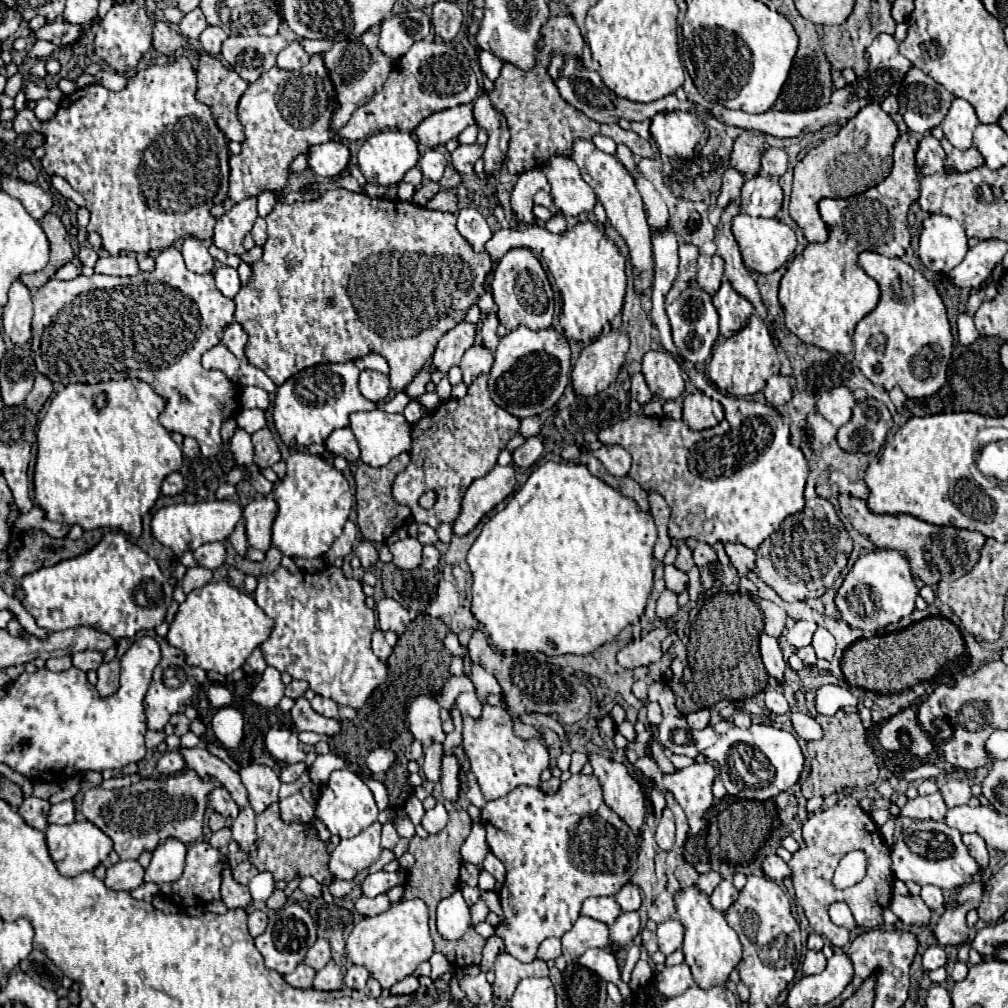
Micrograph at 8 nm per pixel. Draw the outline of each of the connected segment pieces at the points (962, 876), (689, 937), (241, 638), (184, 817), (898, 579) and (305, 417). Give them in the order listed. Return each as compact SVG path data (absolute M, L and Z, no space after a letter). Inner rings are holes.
M915 821L903 829L897 843L891 847L893 875L901 881L915 881L919 885L931 883L941 889L957 889L971 881L979 871L975 859L969 855L961 841L957 829L949 827L945 821Z
M689 885L675 893L675 907L679 921L685 927L683 953L685 963L691 967L695 983L703 989L725 983L729 973L737 967L743 949L737 939L737 933L727 925L723 911L717 911L709 903L709 895L701 895L701 891L697 891L697 885Z
M211 581L187 595L187 601L179 605L175 621L167 633L169 645L181 649L187 655L187 663L205 671L217 671L227 675L247 661L273 631L273 619L261 611L255 599L227 581Z
M187 769L181 777L141 779L123 789L89 789L83 797L83 815L115 843L121 859L137 859L143 849L153 851L163 839L177 837L183 843L195 841L195 819L205 815L207 795L215 785Z
M877 549L855 561L855 565L847 573L843 585L835 595L835 605L849 627L877 631L879 627L909 617L915 609L917 595L919 589L915 585L915 577L911 575L911 567L899 555L899 551Z
M353 361L347 363L323 363L299 371L287 379L275 399L275 427L289 447L309 447L311 443L323 443L333 429L347 427L349 415L357 409L375 409L375 403L367 401L357 387L359 369Z

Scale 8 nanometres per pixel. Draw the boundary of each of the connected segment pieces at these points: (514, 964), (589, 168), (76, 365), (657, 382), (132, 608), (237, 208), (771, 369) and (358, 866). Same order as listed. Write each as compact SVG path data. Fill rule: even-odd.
M507 953L497 955L493 971L495 971L493 995L501 1001L509 1001L517 983L525 977L549 977L549 969L545 961L535 959L533 963L521 963Z
M577 139L573 143L573 159L579 165L583 179L595 189L599 201L603 203L609 223L625 237L625 241L629 245L631 263L633 263L633 269L635 269L635 289L637 289L637 293L647 291L649 281L651 281L651 269L653 269L651 231L649 231L649 225L647 225L641 195L635 187L635 181L631 177L631 173L625 169L625 165L615 155L603 153L601 149L597 149L593 145L593 141L585 141L585 139Z
M167 247L163 249L157 259L155 259L155 269L151 273L137 273L135 277L109 277L109 275L91 275L91 277L85 277L85 275L79 275L77 279L73 281L47 281L43 287L35 289L33 291L33 307L35 307L35 317L33 317L33 337L31 337L31 349L35 353L35 365L39 369L39 373L43 373L45 377L49 377L51 381L57 381L57 383L63 383L63 385L69 385L69 383L93 383L93 375L97 381L107 381L109 377L111 379L125 379L125 377L137 377L145 383L149 383L163 399L165 399L165 409L159 417L161 425L173 433L173 431L179 431L181 435L189 435L193 439L197 439L199 447L201 447L201 453L203 457L213 457L221 451L221 423L225 419L231 419L231 417L237 417L239 411L243 409L241 407L241 387L237 383L233 383L231 379L227 379L227 375L223 371L207 371L201 367L201 355L219 345L221 343L221 335L225 331L227 325L231 325L233 321L233 313L235 313L235 303L227 297L223 297L217 287L215 287L215 279L211 273L203 273L203 275L197 275L193 271L189 271L183 263L183 257L181 257L181 251L177 247Z
M649 351L643 357L643 375L653 395L669 401L685 391L683 369L667 351Z
M105 533L91 551L25 575L19 581L15 595L21 599L23 607L35 617L37 625L47 631L63 631L87 625L111 635L113 639L123 639L135 637L135 633L141 629L155 629L157 625L161 625L165 621L169 605L173 603L173 589L175 585L169 583L169 577L163 575L155 559L151 559L141 547L131 543L121 533Z
M257 197L243 199L217 219L213 243L221 247L225 253L243 255L245 253L243 237L251 231L255 219L257 219ZM229 247L241 247L241 251L231 251Z
M753 315L741 331L733 333L725 343L713 349L713 357L709 363L709 377L723 393L745 397L761 391L765 387L765 381L771 375L779 373L779 367L781 367L779 355L773 345L769 329L759 315Z
M373 823L365 827L359 835L351 839L341 839L341 843L333 849L329 859L329 869L335 879L353 881L357 875L367 871L381 855L379 845L381 823Z

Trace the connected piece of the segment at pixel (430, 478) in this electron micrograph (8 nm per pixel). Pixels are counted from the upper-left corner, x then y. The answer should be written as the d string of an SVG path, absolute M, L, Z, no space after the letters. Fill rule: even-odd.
M481 375L469 385L463 399L443 401L433 413L411 425L411 461L393 481L393 499L411 507L417 523L427 523L433 529L441 523L453 523L461 513L461 501L469 485L495 467L499 451L519 431L521 421L489 399L487 379L489 375ZM427 491L433 491L437 501L431 509L421 509L417 501Z

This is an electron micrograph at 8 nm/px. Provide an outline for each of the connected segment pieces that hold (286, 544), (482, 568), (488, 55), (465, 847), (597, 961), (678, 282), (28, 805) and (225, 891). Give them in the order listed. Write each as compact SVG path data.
M303 449L291 451L285 463L287 473L281 483L273 487L273 499L279 507L271 529L273 545L287 557L311 559L325 555L349 519L353 505L349 483L343 473L327 463L321 455L311 455Z
M547 461L545 465L537 467L529 475L527 483L517 493L513 493L509 497L503 511L495 511L483 523L483 529L481 529L479 537L471 545L469 555L467 555L467 563L469 563L469 569L473 573L471 611L473 611L475 619L479 623L483 623L483 629L491 637L493 645L501 651L529 651L529 653L541 651L545 655L565 655L565 653L587 655L591 651L595 651L597 647L607 645L609 641L620 638L623 629L632 630L632 625L635 622L640 623L641 615L645 611L647 597L649 597L651 587L653 587L655 568L653 547L655 541L657 541L657 525L653 521L653 515L647 513L647 511L641 511L639 505L633 499L621 495L617 489L609 487L607 483L603 483L601 479L591 475L585 465Z
M481 51L479 61L481 61L481 69L483 69L483 73L485 73L491 81L495 81L495 79L499 77L499 73L501 73L503 59L497 59L497 55L493 55L491 51Z
M475 823L471 829L471 835L461 845L461 857L465 863L481 865L487 853L489 853L489 845L485 841L485 829L481 823Z
M589 949L589 951L585 951L581 957L577 957L577 963L583 965L583 967L587 967L587 969L591 969L591 971L597 973L601 979L613 981L613 983L621 989L623 1001L629 1001L631 989L629 989L627 983L623 983L613 953L607 953L605 949Z
M679 245L679 272L667 297L665 304L670 305L695 281L699 251L693 245Z
M27 797L21 807L19 813L25 819L25 823L29 823L35 829L45 831L45 827L49 827L49 809L51 803L47 799L39 799L39 797Z
M225 867L221 871L221 897L223 897L223 903L229 907L229 909L235 909L235 907L247 907L251 903L251 895L249 895L249 887L243 887L241 883L237 883L231 875L231 869Z

